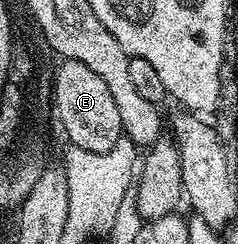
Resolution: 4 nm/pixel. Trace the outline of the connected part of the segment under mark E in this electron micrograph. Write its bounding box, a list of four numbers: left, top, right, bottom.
[52,60,121,151]

